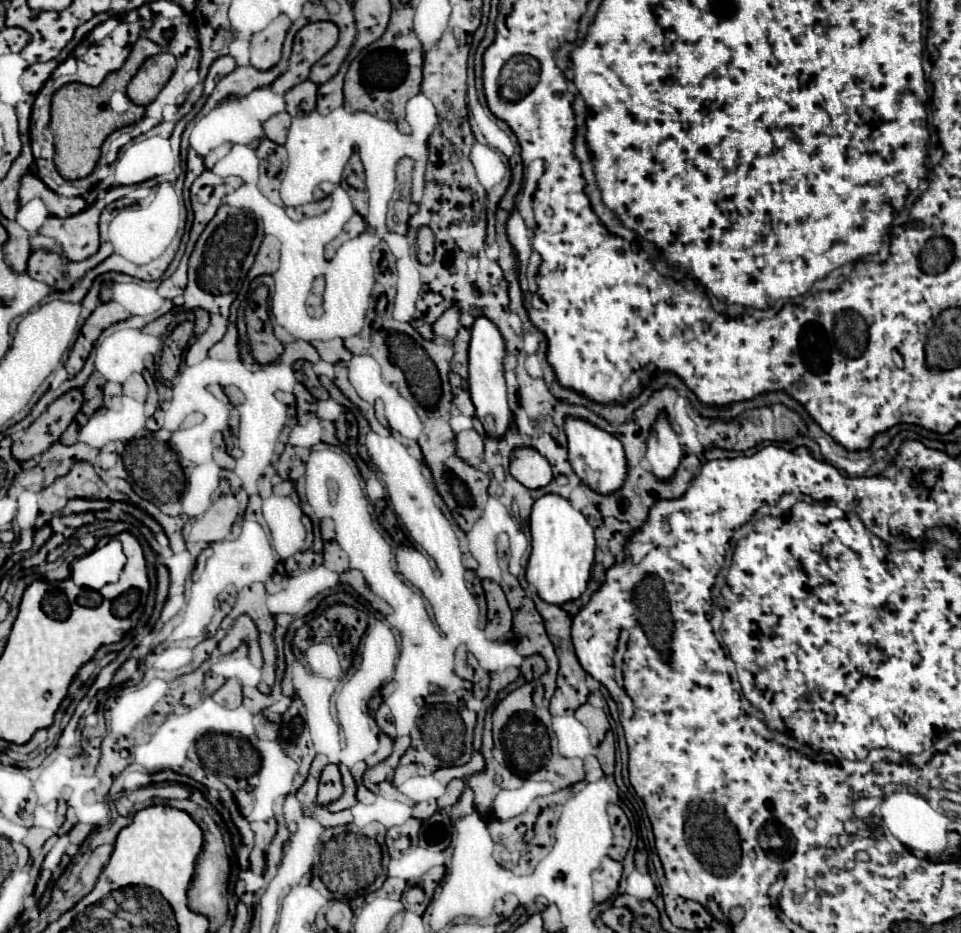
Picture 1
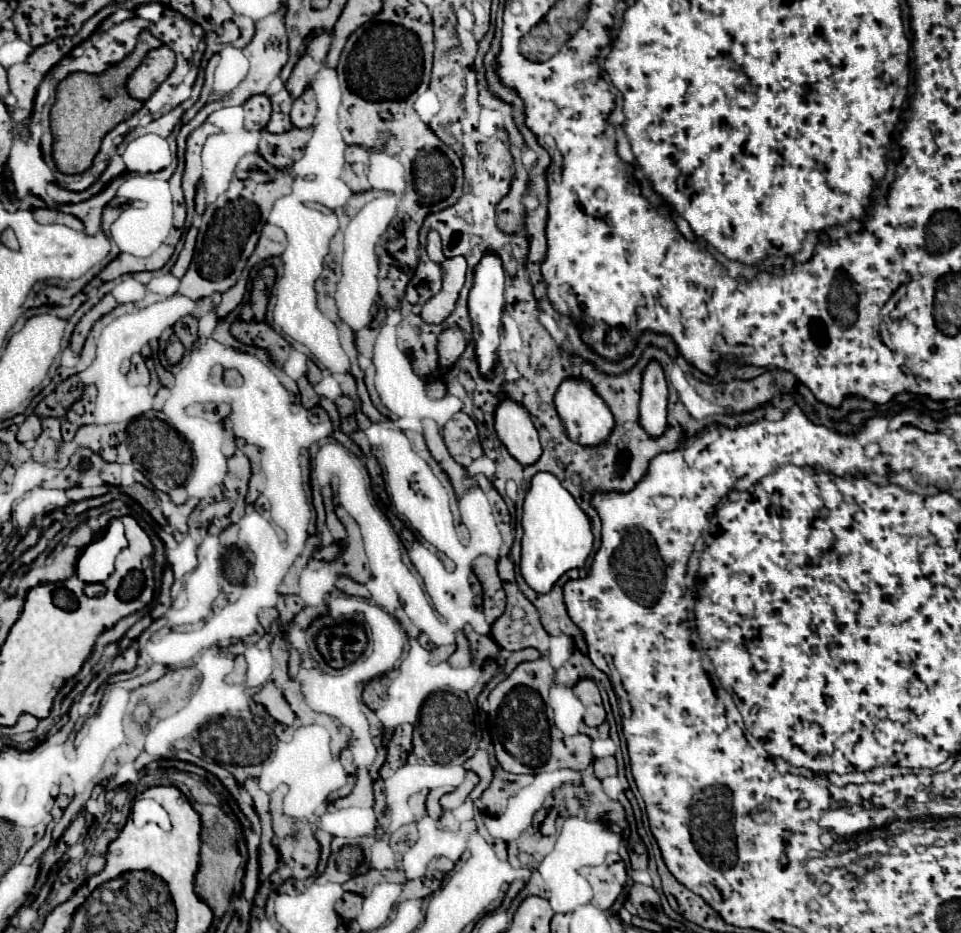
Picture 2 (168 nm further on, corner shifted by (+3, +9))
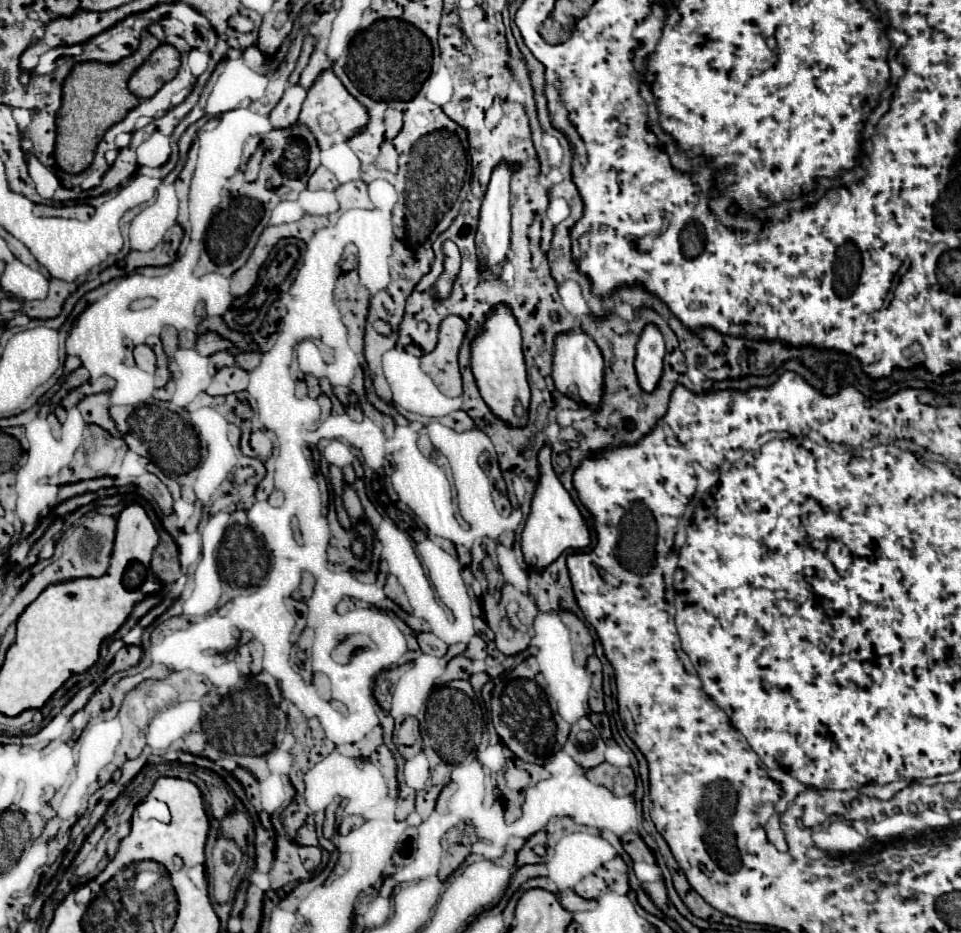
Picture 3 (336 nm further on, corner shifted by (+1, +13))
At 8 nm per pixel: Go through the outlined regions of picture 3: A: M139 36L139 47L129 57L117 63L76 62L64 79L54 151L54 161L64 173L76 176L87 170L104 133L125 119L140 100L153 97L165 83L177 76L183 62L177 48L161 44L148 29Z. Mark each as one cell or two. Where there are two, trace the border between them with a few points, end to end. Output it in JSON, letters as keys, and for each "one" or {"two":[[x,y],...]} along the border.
{"A":{"two":[[162,44],[128,78],[127,87],[140,99]]}}

